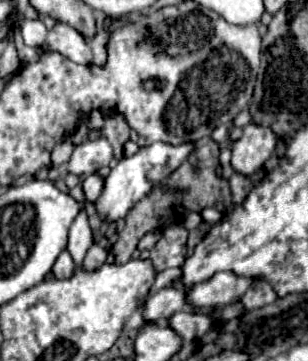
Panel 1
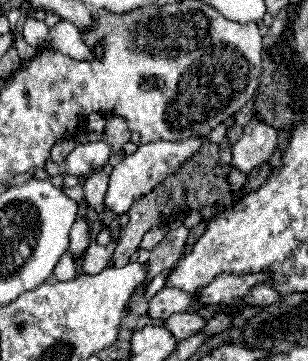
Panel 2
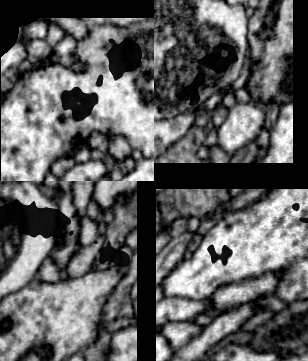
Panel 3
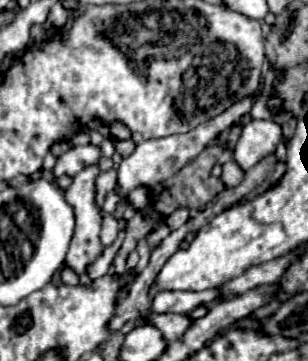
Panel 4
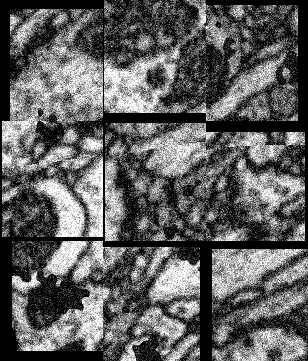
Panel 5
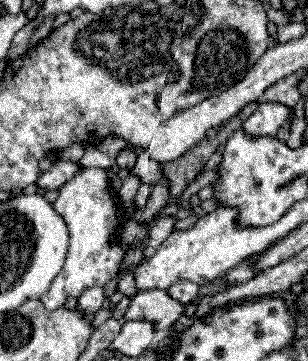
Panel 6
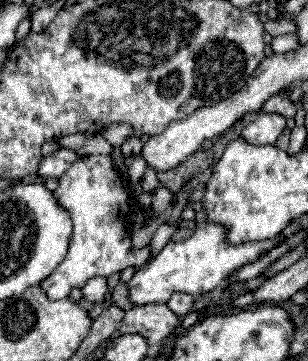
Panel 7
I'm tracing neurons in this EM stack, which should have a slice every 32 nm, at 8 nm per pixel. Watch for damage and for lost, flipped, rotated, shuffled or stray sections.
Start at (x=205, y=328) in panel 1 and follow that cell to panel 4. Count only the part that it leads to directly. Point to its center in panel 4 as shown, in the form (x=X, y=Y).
(x=172, y=325)

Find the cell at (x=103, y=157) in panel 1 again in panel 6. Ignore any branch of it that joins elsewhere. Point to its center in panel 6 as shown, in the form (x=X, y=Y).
(x=60, y=173)

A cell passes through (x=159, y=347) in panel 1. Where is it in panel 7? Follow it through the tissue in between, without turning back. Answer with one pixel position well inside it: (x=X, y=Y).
(x=128, y=351)

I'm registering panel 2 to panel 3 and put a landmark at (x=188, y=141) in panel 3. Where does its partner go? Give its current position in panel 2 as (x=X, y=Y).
(x=203, y=159)

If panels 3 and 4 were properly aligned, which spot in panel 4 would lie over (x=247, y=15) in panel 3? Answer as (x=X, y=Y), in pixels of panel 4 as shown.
(x=262, y=33)

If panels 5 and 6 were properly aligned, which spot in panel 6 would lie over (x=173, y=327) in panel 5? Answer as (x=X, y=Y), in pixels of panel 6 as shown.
(x=170, y=309)

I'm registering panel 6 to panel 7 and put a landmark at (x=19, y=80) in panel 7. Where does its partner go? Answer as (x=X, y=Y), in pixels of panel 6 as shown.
(x=16, y=92)

